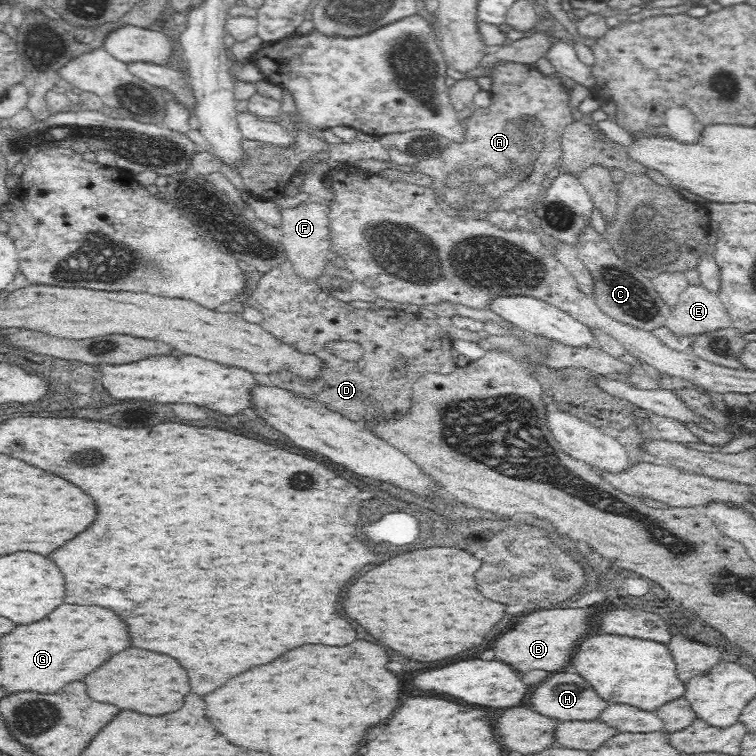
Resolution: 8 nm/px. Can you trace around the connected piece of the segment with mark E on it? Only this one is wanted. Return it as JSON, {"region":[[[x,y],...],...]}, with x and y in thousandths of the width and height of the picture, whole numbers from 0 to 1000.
{"region":[[[911,374],[901,386],[896,402],[884,410],[878,431],[896,443],[914,446],[968,433],[967,421],[958,415],[956,398],[927,374]]]}

